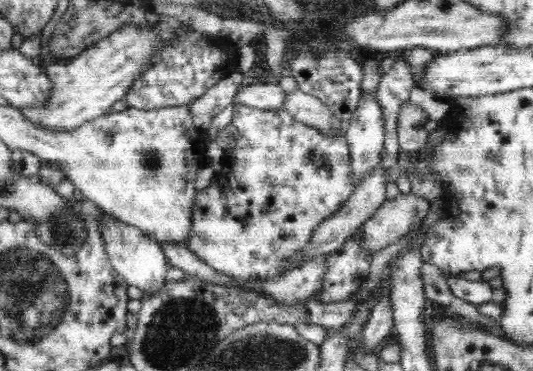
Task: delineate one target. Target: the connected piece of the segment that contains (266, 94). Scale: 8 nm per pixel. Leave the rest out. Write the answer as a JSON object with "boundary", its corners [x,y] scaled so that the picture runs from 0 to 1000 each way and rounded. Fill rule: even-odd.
{"boundary":[[[460,224],[443,248],[441,280],[458,280],[486,294],[529,294],[538,270],[538,251],[523,224]]]}

